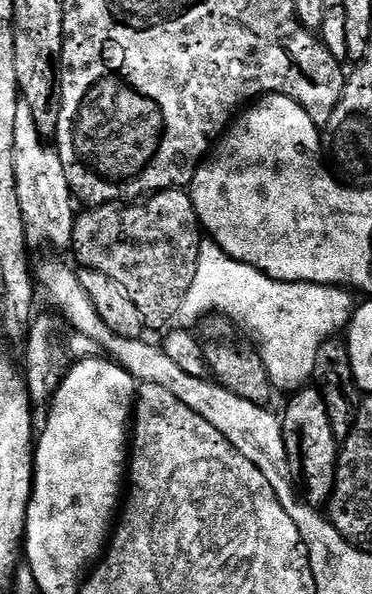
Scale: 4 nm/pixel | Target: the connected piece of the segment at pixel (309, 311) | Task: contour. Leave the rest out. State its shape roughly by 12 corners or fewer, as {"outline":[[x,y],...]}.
{"outline":[[198,247],[180,319],[219,311],[259,343],[275,388],[313,376],[349,328],[345,287],[285,283]]}

